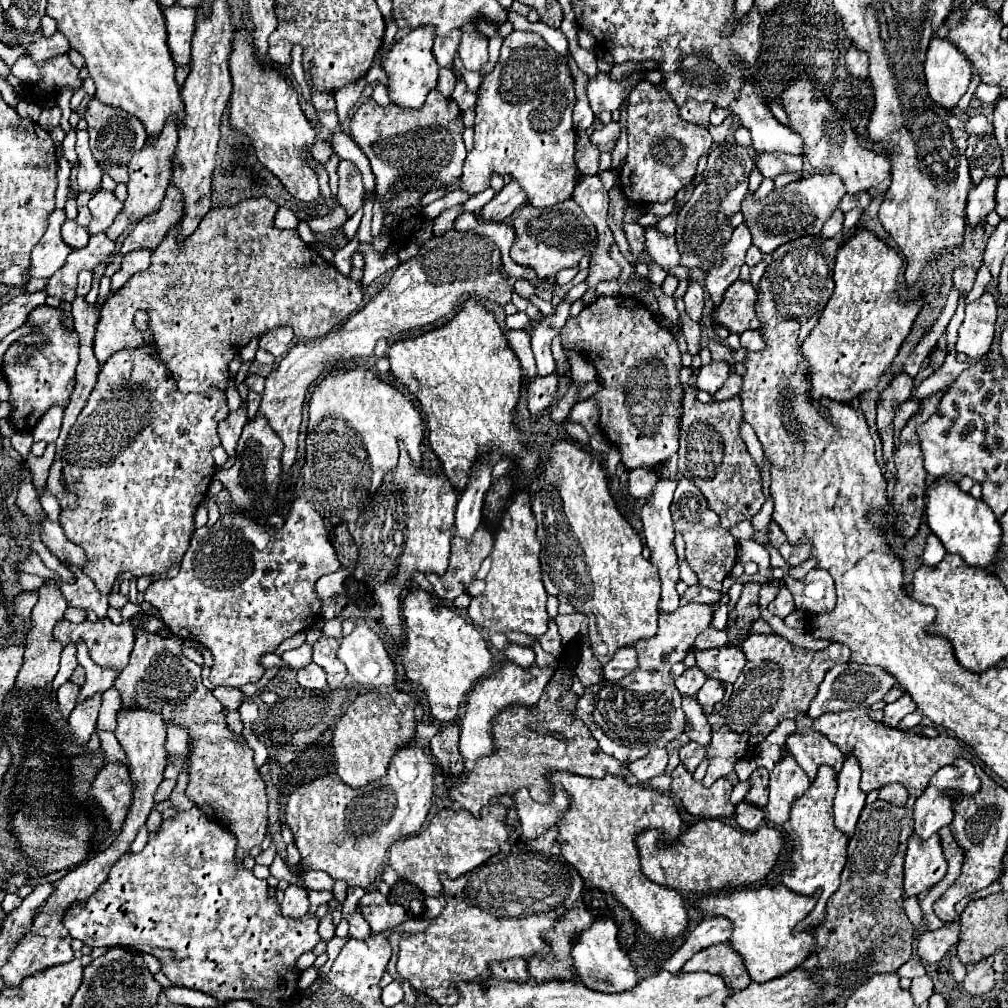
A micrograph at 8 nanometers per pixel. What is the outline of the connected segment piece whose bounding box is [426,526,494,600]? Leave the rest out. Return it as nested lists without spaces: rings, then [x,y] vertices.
[[[484,526],[476,530],[472,542],[460,542],[460,538],[454,536],[450,566],[446,574],[426,574],[426,579],[432,584],[434,592],[446,600],[454,600],[456,596],[460,596],[476,580],[474,576],[482,560],[490,554],[492,542],[492,534]]]

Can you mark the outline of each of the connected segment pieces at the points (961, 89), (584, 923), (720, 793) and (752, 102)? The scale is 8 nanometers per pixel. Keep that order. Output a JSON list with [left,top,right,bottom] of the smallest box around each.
[[924,36,972,110],[528,908,594,982],[670,764,734,818],[730,80,804,154]]

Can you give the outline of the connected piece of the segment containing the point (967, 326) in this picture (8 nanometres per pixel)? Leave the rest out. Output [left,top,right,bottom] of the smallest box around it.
[956,292,998,358]

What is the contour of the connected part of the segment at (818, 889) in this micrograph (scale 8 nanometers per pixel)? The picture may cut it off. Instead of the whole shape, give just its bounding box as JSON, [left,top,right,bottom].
[782,766,848,926]

